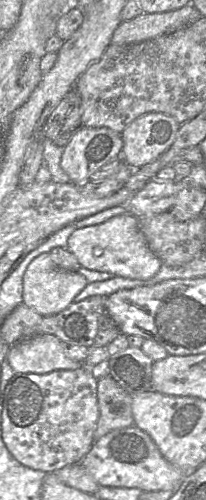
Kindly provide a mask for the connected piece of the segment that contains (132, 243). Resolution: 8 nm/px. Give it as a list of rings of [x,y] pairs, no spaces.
[[[127,212],[98,225],[77,228],[68,239],[67,249],[84,268],[108,272],[114,276],[129,279],[150,279],[155,276],[162,265],[157,256],[149,249],[139,229],[138,218]]]

